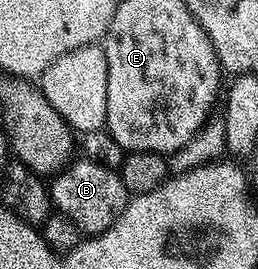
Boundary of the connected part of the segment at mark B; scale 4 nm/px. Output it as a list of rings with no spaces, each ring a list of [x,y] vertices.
[[[79,157],[67,164],[67,168],[54,176],[49,183],[54,210],[63,215],[80,233],[87,237],[99,235],[121,217],[127,207],[129,196],[118,171],[111,171],[105,165]]]

